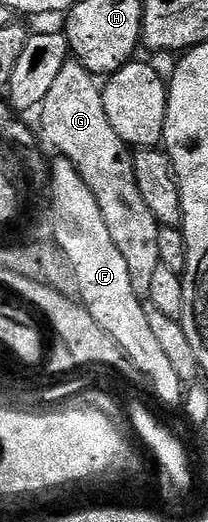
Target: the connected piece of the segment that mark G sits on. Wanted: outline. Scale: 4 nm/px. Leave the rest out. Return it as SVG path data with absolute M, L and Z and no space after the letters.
M67 59L65 66L61 66L61 75L49 89L41 115L42 139L44 136L59 151L58 155L62 159L73 162L81 178L85 178L89 190L93 190L93 196L97 198L101 214L105 217L105 226L109 226L109 234L112 235L117 250L121 250L129 265L129 279L133 281L133 290L137 290L140 298L146 298L149 285L153 283L153 274L160 263L161 253L157 238L161 225L157 218L153 218L153 210L149 210L137 186L132 149L121 142L121 137L114 132L113 125L105 115L100 81L89 70L85 70L79 60Z

